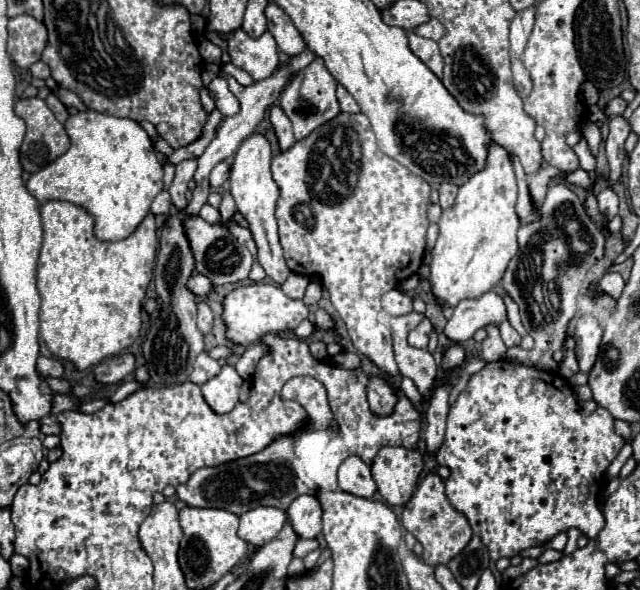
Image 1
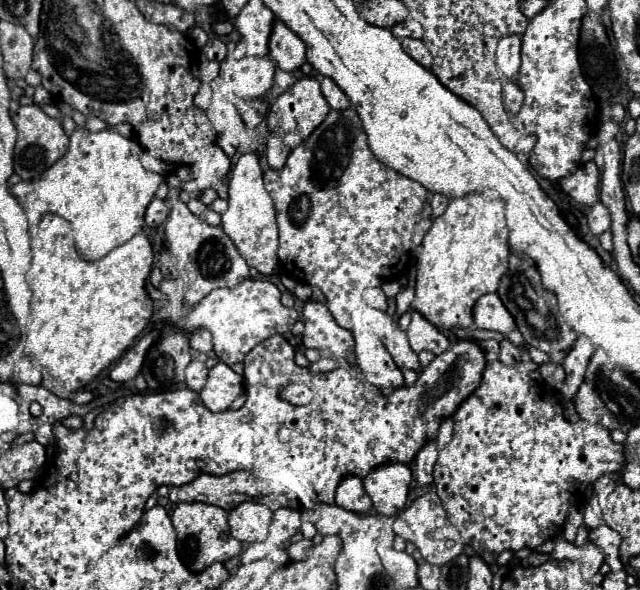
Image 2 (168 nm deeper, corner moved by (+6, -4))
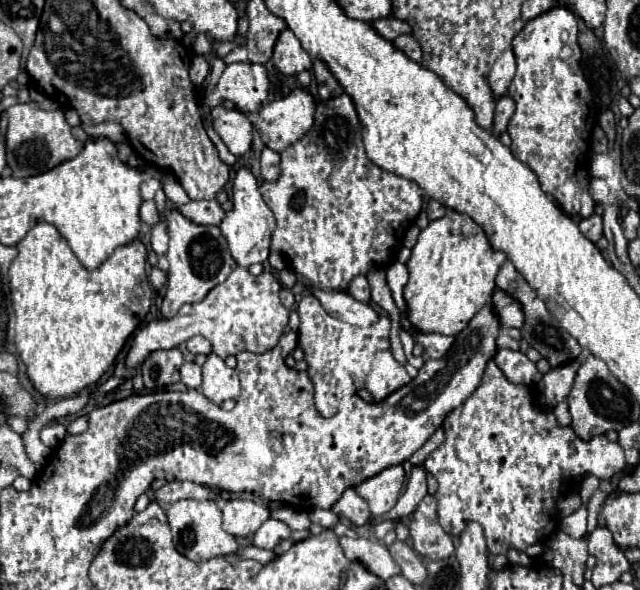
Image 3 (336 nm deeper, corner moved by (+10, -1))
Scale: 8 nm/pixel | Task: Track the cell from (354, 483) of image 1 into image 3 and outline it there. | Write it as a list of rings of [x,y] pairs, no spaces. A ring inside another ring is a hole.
[[[347,488],[347,490],[343,492],[343,496],[333,504],[333,510],[335,510],[339,516],[351,520],[351,522],[357,524],[357,526],[365,524],[365,522],[369,520],[369,516],[371,516],[367,502],[355,492],[355,488]]]

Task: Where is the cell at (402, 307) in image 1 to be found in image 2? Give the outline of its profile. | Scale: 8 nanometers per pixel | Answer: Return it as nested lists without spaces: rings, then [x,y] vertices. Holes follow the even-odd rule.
[[[367,289],[363,297],[365,297],[365,303],[369,307],[373,307],[373,309],[387,311],[387,307],[389,307],[389,299],[387,299],[387,295],[381,289]]]

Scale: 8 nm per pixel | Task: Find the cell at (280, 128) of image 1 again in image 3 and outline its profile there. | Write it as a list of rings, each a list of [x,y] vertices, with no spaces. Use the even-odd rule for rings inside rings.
[[[263,148],[263,154],[261,154],[261,176],[263,180],[277,180],[281,174],[279,170],[279,154],[271,148]]]

